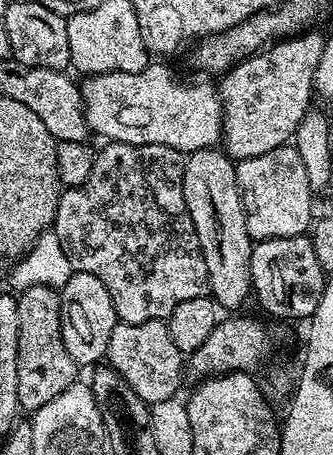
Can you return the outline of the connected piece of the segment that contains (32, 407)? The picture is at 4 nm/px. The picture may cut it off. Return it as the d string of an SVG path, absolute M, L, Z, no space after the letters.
M26 288L17 296L19 306L19 406L26 413L38 412L51 398L63 394L78 379L79 366L67 354L61 325L61 293L56 288Z

